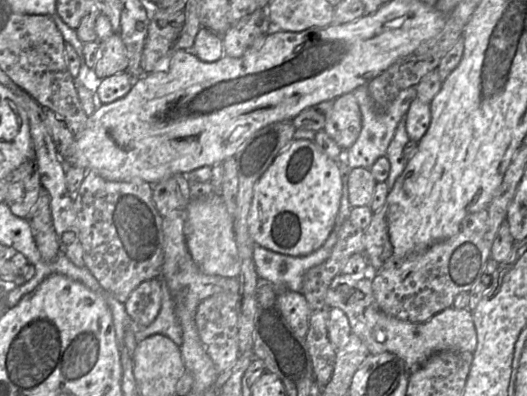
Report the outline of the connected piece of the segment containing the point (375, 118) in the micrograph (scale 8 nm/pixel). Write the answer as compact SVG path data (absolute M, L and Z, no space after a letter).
M360 86L352 93L357 100L362 114L362 129L356 142L347 150L347 163L350 168L370 169L376 160L385 157L388 146L392 141L396 128L406 115L411 103L417 99L415 87L408 87L400 91L386 110L378 110L366 86Z

